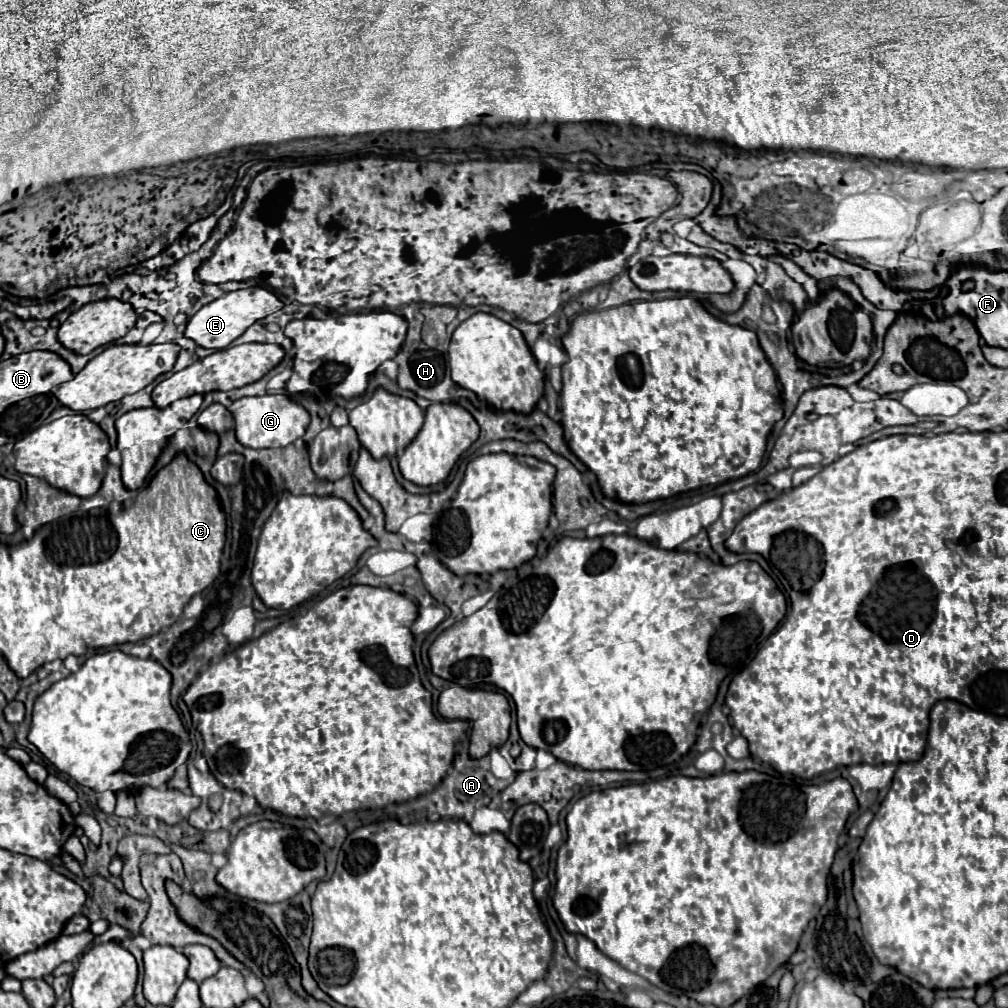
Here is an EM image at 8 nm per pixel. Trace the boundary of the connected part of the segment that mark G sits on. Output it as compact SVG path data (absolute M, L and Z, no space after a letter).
M262 395L262 397L242 397L234 401L230 413L236 423L236 439L252 449L264 447L286 447L300 439L308 427L308 411L288 395Z

